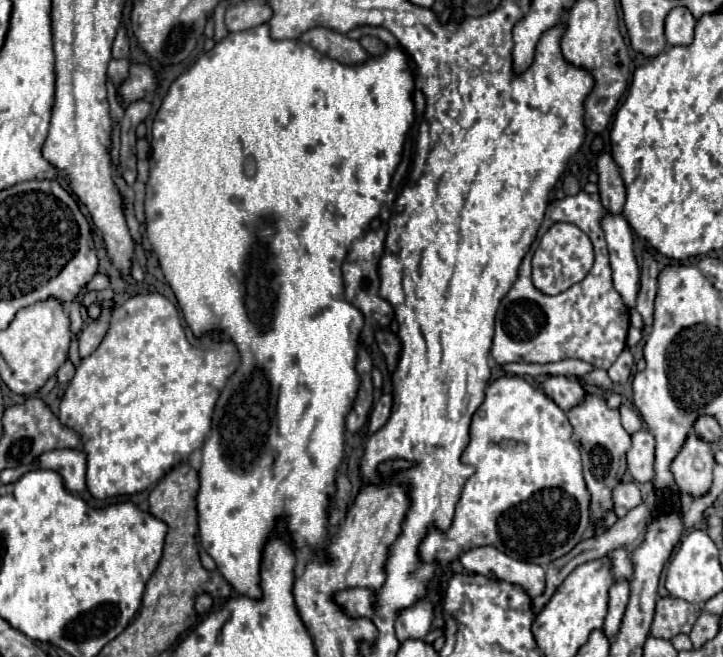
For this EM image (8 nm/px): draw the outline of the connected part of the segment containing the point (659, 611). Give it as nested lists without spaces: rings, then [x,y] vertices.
[[[661,597],[657,601],[651,635],[661,639],[673,639],[679,633],[689,633],[701,609],[689,601],[675,597]]]

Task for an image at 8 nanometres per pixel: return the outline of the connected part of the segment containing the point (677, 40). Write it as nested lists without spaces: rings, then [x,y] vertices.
[[[675,7],[665,17],[665,37],[669,45],[689,45],[693,41],[695,17],[687,7]]]

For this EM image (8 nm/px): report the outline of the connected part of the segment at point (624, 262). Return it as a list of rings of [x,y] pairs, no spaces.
[[[609,213],[605,215],[601,225],[607,237],[613,285],[623,303],[627,307],[635,307],[635,297],[639,291],[639,267],[633,253],[633,235],[629,223],[623,219],[623,215]]]

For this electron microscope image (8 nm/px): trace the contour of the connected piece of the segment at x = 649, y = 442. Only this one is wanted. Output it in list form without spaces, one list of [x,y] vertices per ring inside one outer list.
[[[637,431],[631,435],[633,443],[627,451],[627,465],[635,481],[647,483],[653,479],[653,459],[655,459],[655,439],[649,431]]]

